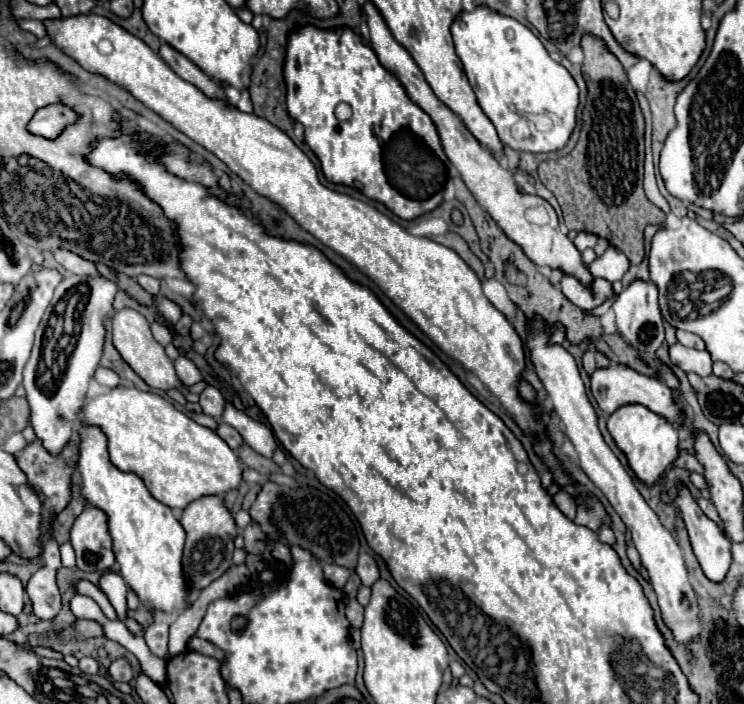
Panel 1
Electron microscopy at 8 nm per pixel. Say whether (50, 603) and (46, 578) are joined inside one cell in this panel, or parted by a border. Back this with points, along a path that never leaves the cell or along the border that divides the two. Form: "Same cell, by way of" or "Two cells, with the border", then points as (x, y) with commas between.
Same cell, by way of (48, 591)

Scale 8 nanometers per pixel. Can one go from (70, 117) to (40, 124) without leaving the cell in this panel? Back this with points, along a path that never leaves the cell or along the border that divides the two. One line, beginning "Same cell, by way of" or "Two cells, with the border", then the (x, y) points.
Same cell, by way of (55, 121)

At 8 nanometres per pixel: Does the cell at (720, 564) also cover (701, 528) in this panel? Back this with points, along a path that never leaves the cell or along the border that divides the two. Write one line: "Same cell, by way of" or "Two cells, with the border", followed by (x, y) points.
Same cell, by way of (719, 564), (713, 546)

